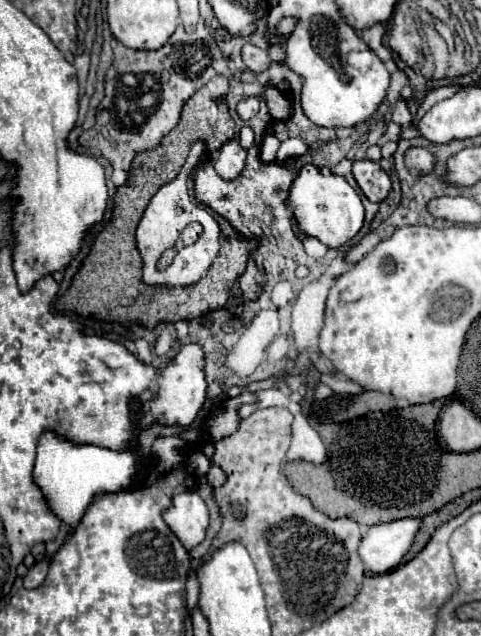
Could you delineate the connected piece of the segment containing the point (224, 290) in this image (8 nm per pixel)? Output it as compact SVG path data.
M215 75L209 83L205 83L183 107L181 121L177 127L163 137L163 141L143 153L137 153L131 169L129 169L129 179L123 187L117 189L115 193L115 207L111 221L105 225L105 229L97 235L91 253L85 257L83 267L79 273L73 277L73 283L69 291L57 299L57 309L59 311L75 311L83 317L97 315L97 319L103 321L119 321L119 323L143 323L147 327L155 327L161 321L179 321L179 319L193 319L199 317L207 311L221 309L227 299L233 283L237 277L245 271L247 265L247 255L251 249L257 247L257 241L243 241L243 237L237 237L233 227L221 217L215 215L219 227L221 227L221 249L219 255L215 257L213 265L209 267L207 275L199 279L197 283L185 285L185 287L165 287L165 285L147 285L143 281L143 259L137 251L137 241L135 241L135 231L137 225L151 201L151 197L167 183L171 183L183 161L185 153L191 149L195 141L203 141L207 151L219 149L225 141L235 137L235 121L229 113L227 107L227 91L229 91L229 79L223 75Z

